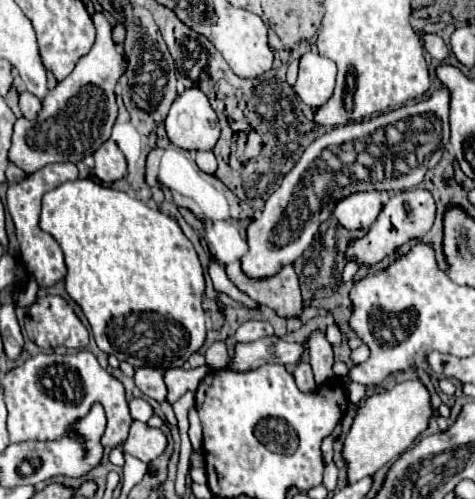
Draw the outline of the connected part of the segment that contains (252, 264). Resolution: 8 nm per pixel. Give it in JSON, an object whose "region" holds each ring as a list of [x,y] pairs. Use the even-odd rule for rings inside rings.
{"region":[[[441,87],[441,89],[437,89],[429,99],[425,99],[425,101],[421,101],[421,103],[405,105],[405,107],[399,107],[399,109],[395,109],[395,111],[389,111],[389,113],[383,113],[383,115],[379,115],[379,117],[359,121],[359,123],[347,123],[347,125],[335,127],[333,131],[329,131],[329,133],[325,133],[323,137],[315,139],[315,141],[305,149],[305,153],[303,153],[301,159],[295,163],[295,167],[287,173],[287,177],[283,179],[281,187],[265,201],[265,209],[263,209],[263,213],[261,213],[261,217],[249,225],[249,229],[247,229],[249,251],[247,251],[247,255],[243,255],[243,259],[241,259],[241,265],[243,265],[245,275],[249,275],[249,277],[253,277],[253,279],[271,277],[271,275],[275,275],[283,265],[293,263],[299,255],[303,255],[303,251],[313,243],[313,237],[315,237],[319,225],[321,225],[325,219],[329,219],[329,213],[333,211],[333,205],[337,203],[337,199],[341,201],[343,197],[347,197],[347,195],[351,195],[351,193],[357,193],[357,191],[375,191],[375,189],[377,189],[377,191],[403,191],[403,189],[417,187],[417,185],[423,181],[423,177],[425,177],[425,171],[427,171],[425,165],[419,165],[419,167],[415,167],[411,173],[401,175],[401,177],[397,177],[397,179],[385,179],[385,181],[377,181],[377,183],[367,183],[367,181],[365,181],[365,183],[355,183],[355,185],[351,183],[351,185],[347,185],[347,187],[335,189],[329,197],[323,199],[321,211],[319,211],[319,213],[313,213],[313,215],[303,213],[303,203],[301,203],[301,201],[295,201],[295,187],[297,187],[297,183],[301,181],[303,173],[311,167],[313,159],[317,159],[325,147],[329,147],[329,145],[343,145],[345,141],[355,141],[355,139],[359,139],[359,137],[371,135],[371,133],[373,133],[375,129],[379,129],[379,127],[387,127],[389,123],[395,123],[395,121],[399,121],[399,119],[413,117],[413,115],[423,115],[423,113],[433,113],[433,115],[439,119],[443,131],[449,133],[449,99],[451,99],[449,89],[447,89],[447,87]]]}

